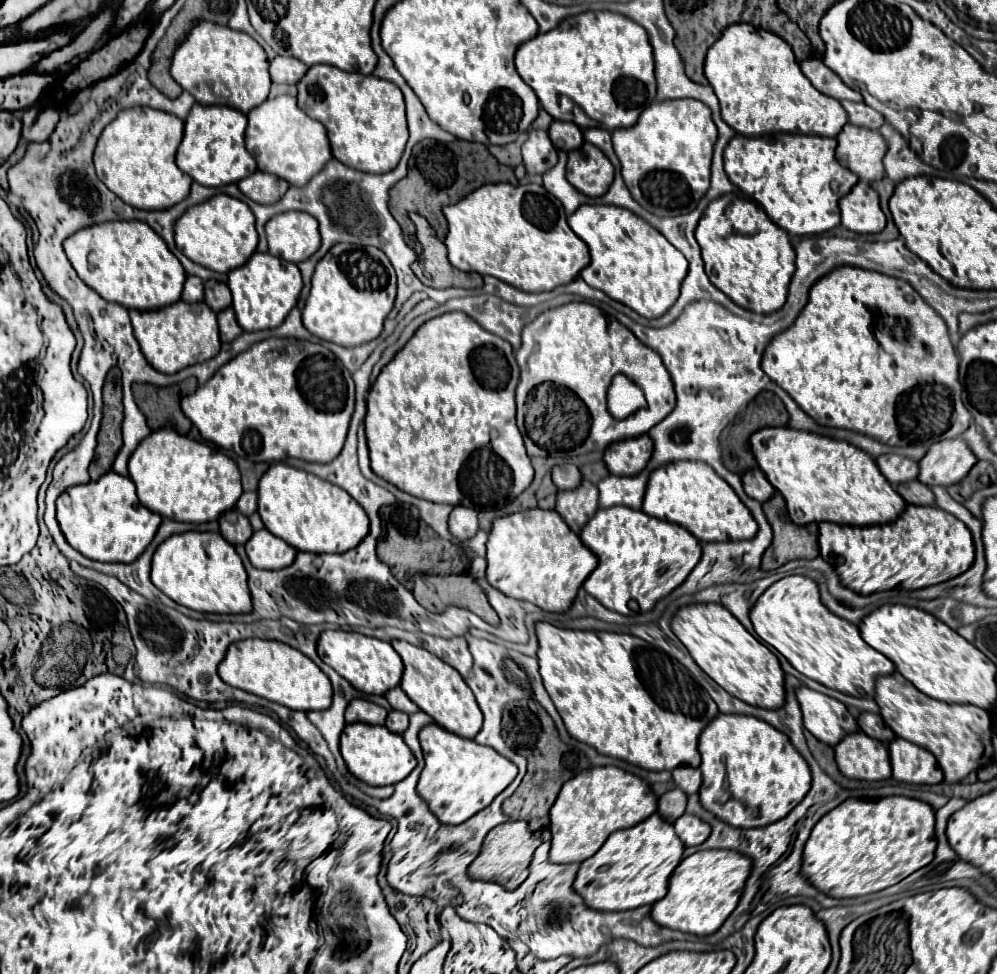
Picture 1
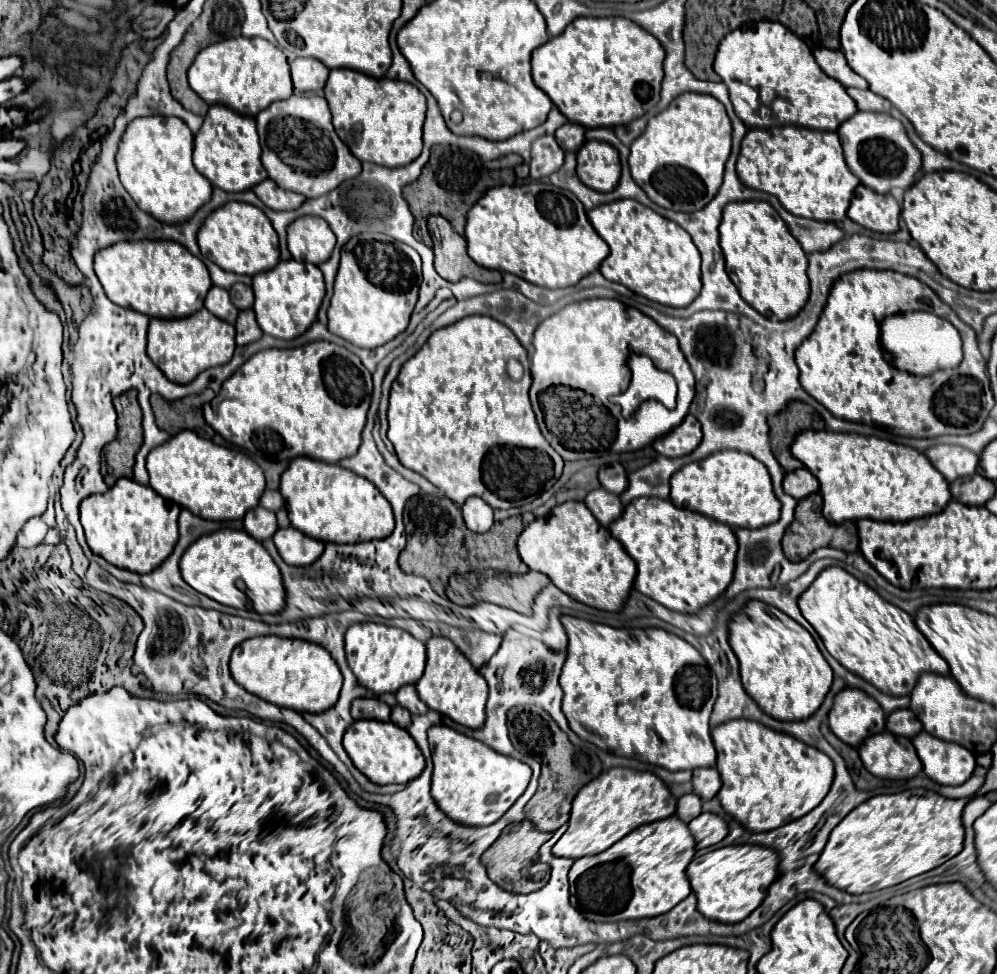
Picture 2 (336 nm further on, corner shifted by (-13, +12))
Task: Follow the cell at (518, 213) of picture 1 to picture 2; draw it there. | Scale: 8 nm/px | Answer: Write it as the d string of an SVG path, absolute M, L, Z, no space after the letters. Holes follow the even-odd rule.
M532 182L532 184L524 184L524 186L498 186L498 188L490 188L468 212L468 224L466 224L466 242L468 242L468 256L480 264L482 268L496 268L500 272L510 272L514 276L524 278L526 282L532 282L536 286L544 286L544 288L568 288L578 284L584 276L596 272L600 268L600 262L608 256L608 244L596 234L596 230L592 228L590 220L586 218L586 210L582 206L582 202L578 198L574 198L568 190L556 188L552 184L544 184L544 182Z

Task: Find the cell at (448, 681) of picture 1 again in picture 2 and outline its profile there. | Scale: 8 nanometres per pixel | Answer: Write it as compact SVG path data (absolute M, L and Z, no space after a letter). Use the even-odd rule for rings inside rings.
M432 636L426 642L426 670L422 678L416 682L418 696L428 704L430 710L436 710L442 716L448 716L456 724L462 724L466 728L482 728L486 722L486 696L488 686L484 676L464 658L464 654L442 636Z

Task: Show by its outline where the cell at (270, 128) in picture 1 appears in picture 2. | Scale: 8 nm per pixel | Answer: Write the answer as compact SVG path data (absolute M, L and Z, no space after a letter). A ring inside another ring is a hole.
M290 96L288 100L274 102L256 116L256 124L262 144L262 164L270 180L274 180L278 186L284 186L286 190L304 194L306 198L318 198L338 188L344 180L356 178L362 170L360 160L354 158L348 146L338 138L330 120L328 102L322 96Z

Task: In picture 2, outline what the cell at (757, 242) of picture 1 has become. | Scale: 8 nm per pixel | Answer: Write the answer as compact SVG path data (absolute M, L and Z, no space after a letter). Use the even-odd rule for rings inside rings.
M750 200L728 204L720 222L720 246L730 280L740 296L762 316L790 320L804 308L810 296L810 282L806 276L808 258L768 202Z

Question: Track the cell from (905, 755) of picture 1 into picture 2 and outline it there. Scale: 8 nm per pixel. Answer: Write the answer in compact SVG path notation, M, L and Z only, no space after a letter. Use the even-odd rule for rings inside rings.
M920 732L912 738L912 744L922 760L926 776L938 784L960 786L976 768L976 758L972 752L964 750L964 746L944 742L928 732Z

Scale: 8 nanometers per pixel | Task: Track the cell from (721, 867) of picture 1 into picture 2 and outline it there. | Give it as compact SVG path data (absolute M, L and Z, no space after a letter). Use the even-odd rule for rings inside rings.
M724 846L698 856L688 866L688 878L698 898L698 910L716 922L736 924L750 916L768 894L768 886L778 876L778 852L764 846Z

